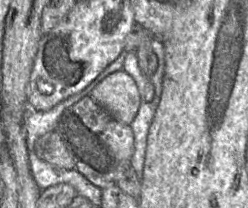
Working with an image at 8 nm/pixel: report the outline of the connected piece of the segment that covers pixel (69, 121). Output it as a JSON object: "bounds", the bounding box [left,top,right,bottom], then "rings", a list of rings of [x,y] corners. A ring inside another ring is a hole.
{"bounds":[55,95,134,189],"rings":[[[90,95],[65,109],[55,130],[71,154],[75,169],[100,189],[117,183],[119,172],[130,163],[134,153],[131,126],[116,120]]]}

